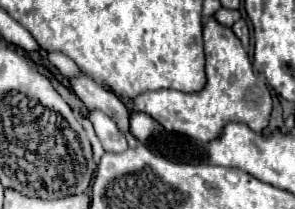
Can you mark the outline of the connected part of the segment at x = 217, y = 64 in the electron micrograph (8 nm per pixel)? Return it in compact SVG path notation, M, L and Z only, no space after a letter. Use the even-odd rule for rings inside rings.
M210 17L204 23L204 51L206 51L208 83L202 91L180 93L180 91L160 89L160 91L144 93L134 99L136 109L154 117L166 131L182 133L204 143L220 139L228 123L244 123L252 131L262 133L268 127L272 97L270 97L268 85L258 83L250 57L244 51L238 37L232 33L232 29L218 25L214 17Z

